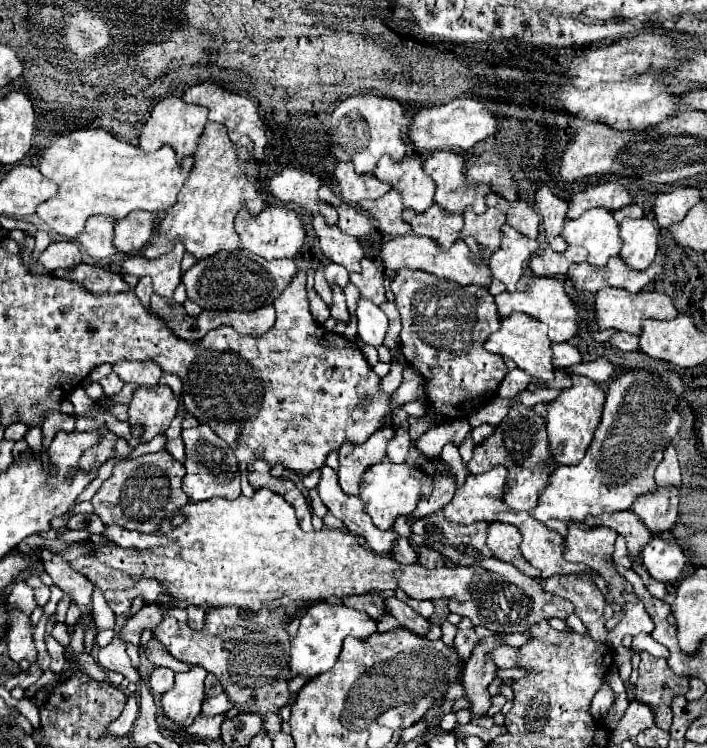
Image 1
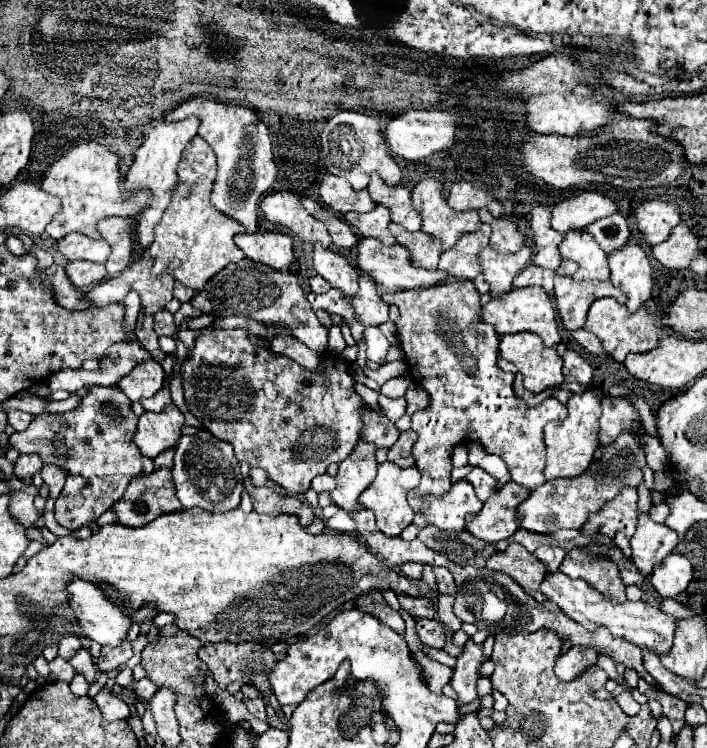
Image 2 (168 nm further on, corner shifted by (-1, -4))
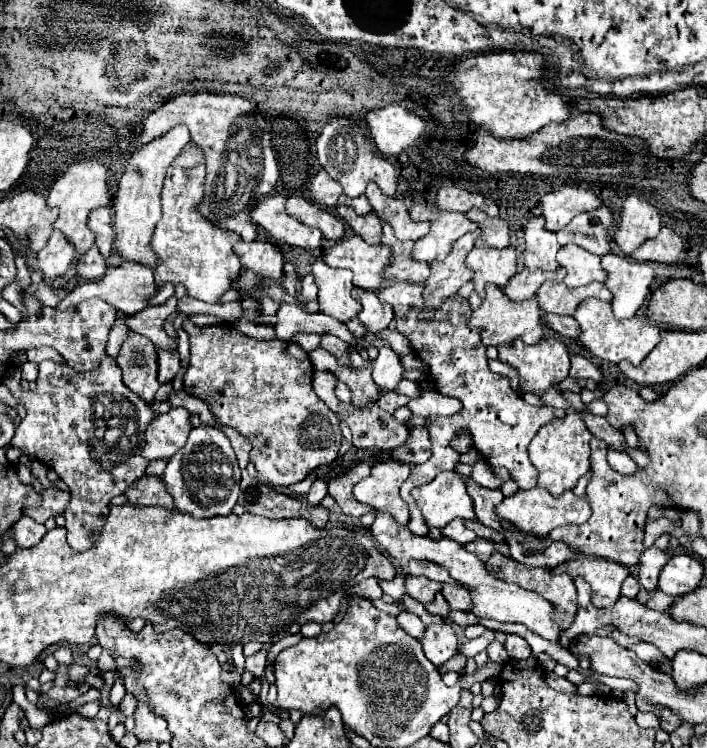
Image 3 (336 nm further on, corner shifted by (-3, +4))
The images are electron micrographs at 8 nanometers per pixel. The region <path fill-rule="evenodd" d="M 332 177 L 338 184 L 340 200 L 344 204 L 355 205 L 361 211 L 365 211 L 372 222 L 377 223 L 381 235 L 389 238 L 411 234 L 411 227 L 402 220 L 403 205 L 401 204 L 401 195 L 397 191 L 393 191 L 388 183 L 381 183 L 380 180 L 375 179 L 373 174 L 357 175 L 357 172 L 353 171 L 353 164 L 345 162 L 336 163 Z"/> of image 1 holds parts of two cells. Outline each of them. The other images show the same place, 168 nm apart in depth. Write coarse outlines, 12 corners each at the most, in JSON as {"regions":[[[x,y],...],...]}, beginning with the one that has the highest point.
{"regions":[[[352,163],[333,168],[338,195],[358,206],[391,190],[373,174],[357,175]],[[391,189],[358,207],[386,238],[411,234],[402,220],[403,205]]]}

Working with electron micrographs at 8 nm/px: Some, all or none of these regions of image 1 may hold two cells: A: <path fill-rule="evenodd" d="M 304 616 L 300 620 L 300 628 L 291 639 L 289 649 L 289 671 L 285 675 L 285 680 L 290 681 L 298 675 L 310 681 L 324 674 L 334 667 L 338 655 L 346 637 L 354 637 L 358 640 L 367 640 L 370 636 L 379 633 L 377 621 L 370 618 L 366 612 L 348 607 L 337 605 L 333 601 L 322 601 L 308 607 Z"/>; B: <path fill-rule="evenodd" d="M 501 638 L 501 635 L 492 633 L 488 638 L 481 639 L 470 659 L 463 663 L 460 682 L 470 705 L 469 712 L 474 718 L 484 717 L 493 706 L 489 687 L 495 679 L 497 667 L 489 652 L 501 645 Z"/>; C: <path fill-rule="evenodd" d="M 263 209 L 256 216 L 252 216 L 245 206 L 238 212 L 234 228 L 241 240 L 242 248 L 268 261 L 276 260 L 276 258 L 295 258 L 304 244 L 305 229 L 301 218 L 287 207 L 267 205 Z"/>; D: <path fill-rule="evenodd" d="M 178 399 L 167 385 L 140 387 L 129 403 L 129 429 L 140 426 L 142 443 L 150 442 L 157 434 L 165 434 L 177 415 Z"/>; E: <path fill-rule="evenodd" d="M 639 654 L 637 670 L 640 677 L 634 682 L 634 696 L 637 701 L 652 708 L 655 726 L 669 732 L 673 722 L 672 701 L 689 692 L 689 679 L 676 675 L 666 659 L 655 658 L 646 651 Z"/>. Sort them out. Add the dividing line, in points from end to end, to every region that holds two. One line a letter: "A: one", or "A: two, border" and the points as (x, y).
A: one
B: one
C: one
D: one
E: one

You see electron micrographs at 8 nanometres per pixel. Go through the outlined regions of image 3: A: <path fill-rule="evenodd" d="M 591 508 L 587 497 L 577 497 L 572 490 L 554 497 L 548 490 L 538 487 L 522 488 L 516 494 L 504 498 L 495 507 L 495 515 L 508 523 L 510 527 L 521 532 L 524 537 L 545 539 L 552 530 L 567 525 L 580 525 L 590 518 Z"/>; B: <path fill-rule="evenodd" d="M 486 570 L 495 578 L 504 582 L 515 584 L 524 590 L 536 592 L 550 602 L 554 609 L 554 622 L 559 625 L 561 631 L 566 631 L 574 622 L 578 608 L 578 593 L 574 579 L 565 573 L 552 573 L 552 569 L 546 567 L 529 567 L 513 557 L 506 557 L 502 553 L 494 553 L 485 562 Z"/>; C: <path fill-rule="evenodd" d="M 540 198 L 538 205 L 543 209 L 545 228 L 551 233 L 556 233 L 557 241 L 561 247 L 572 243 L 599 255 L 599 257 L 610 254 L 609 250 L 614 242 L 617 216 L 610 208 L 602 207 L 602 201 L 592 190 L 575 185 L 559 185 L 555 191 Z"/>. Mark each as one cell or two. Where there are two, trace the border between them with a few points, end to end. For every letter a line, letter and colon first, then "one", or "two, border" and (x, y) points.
A: one
B: one
C: two, border (601, 207), (594, 207), (588, 211), (578, 213), (566, 225), (555, 232)

